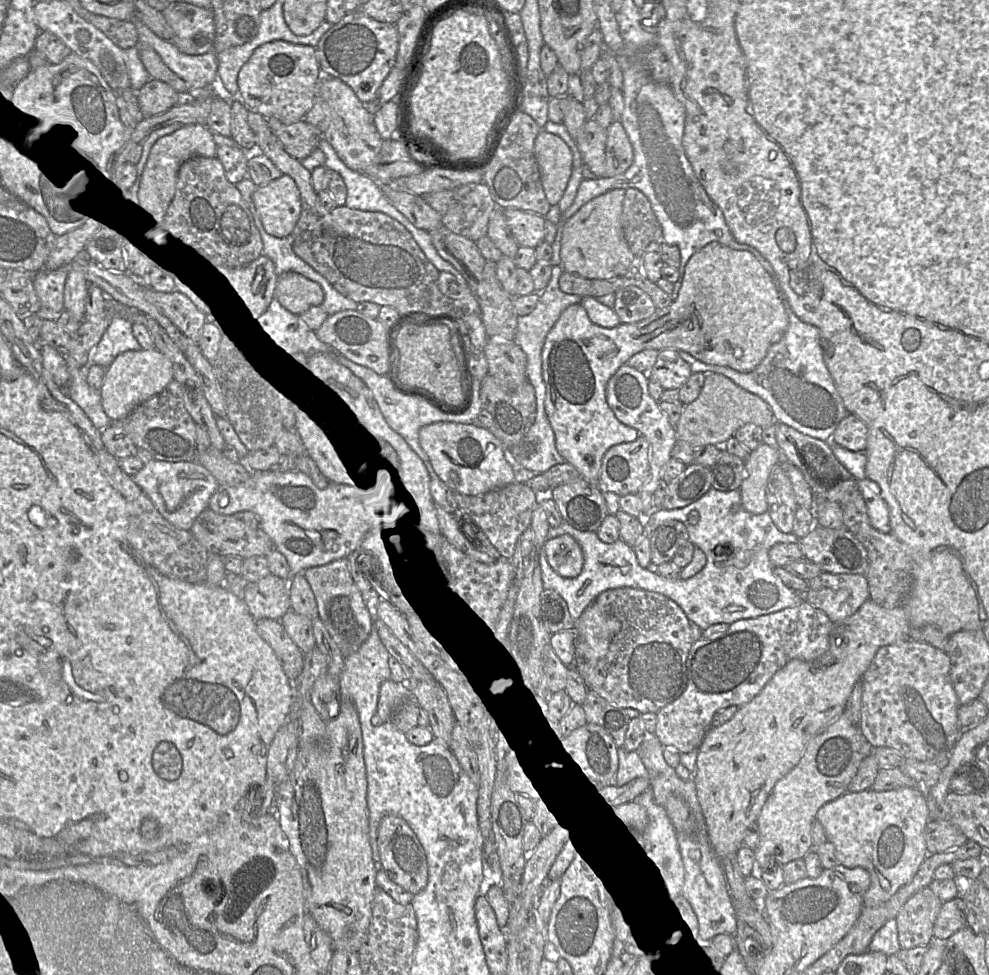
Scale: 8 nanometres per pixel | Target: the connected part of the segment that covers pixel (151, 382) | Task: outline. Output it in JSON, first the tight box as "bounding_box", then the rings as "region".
{"bounding_box":[100,348,173,421],"region":[[[156,348],[120,353],[105,372],[100,388],[102,407],[112,421],[120,420],[139,404],[160,393],[173,378],[172,362]]]}

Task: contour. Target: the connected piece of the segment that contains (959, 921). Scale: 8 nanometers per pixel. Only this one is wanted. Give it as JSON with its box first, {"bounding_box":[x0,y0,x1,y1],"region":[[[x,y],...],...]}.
{"bounding_box":[933,896,966,941],"region":[[[961,896],[943,902],[933,927],[934,941],[945,941],[966,925],[966,905]]]}

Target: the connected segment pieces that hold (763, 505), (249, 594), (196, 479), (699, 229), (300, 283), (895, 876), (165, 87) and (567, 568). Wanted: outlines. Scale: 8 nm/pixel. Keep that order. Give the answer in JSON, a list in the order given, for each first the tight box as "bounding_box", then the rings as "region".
[{"bounding_box":[740,443,782,514],"region":[[[761,443],[745,462],[745,478],[740,486],[742,505],[752,514],[768,511],[767,482],[773,467],[782,460],[778,447]]]},{"bounding_box":[243,574,291,620],"region":[[[269,574],[257,582],[249,582],[243,590],[243,600],[255,620],[280,620],[291,609],[289,581]]]},{"bounding_box":[133,459,220,530],"region":[[[152,459],[134,475],[133,480],[145,494],[151,499],[161,515],[177,528],[190,530],[198,515],[208,508],[212,494],[220,484],[212,473],[201,465],[197,460],[169,462]]]},{"bounding_box":[542,56,764,301],"region":[[[638,56],[620,59],[624,97],[624,110],[620,122],[633,147],[633,163],[623,174],[584,179],[582,175],[584,162],[575,140],[572,139],[564,124],[549,120],[542,129],[558,135],[566,142],[573,153],[573,169],[562,199],[558,204],[550,207],[545,219],[554,224],[559,223],[561,218],[562,221],[567,221],[584,204],[616,188],[640,190],[649,199],[651,208],[662,226],[662,241],[678,247],[680,251],[679,277],[670,295],[672,301],[675,301],[678,298],[685,267],[690,257],[711,242],[718,242],[735,250],[749,251],[759,262],[764,257],[754,247],[735,240],[722,211],[710,199],[697,179],[683,147],[685,108],[676,98],[670,84],[656,82],[646,63],[638,60]]]},{"bounding_box":[274,271,324,315],"region":[[[288,271],[278,275],[274,297],[285,309],[300,315],[311,307],[321,306],[324,292],[317,282],[297,272]]]},{"bounding_box":[816,789,929,907],"region":[[[924,789],[845,792],[821,806],[816,820],[835,847],[837,863],[846,868],[861,867],[869,873],[871,882],[863,896],[863,907],[877,907],[887,902],[912,880],[928,855],[925,828],[929,813]]]},{"bounding_box":[138,80,177,118],"region":[[[150,80],[138,91],[138,104],[144,118],[169,111],[176,104],[177,93],[168,84]]]},{"bounding_box":[542,535,584,578],"region":[[[570,535],[547,539],[542,549],[549,566],[558,575],[574,578],[581,573],[584,564],[582,549]]]}]

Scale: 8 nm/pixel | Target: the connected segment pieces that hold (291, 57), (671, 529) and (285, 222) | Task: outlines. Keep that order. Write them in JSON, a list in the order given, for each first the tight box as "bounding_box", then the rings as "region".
[{"bounding_box":[237,40,321,125],"region":[[[275,40],[256,48],[240,69],[237,78],[238,98],[249,112],[291,125],[303,120],[313,107],[318,99],[321,78],[315,47]]]},{"bounding_box":[650,520,689,565],"region":[[[668,520],[650,536],[651,562],[660,565],[672,560],[678,548],[689,540],[686,526],[679,520]]]},{"bounding_box":[252,174,301,238],"region":[[[282,174],[267,185],[257,187],[252,195],[252,201],[266,233],[276,238],[290,236],[301,213],[300,193],[290,176]]]}]

